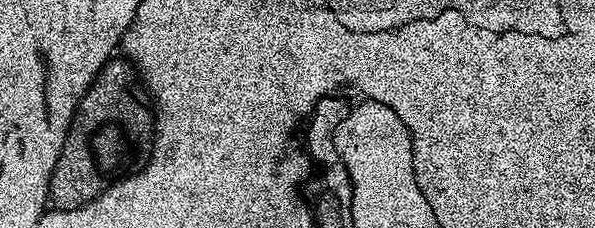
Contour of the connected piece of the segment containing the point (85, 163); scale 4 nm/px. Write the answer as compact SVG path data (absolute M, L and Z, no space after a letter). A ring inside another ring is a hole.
M111 57L74 110L64 149L56 161L56 169L52 169L49 202L59 211L88 205L106 190L106 175L112 174L114 167L119 167L123 176L142 170L150 160L153 126L154 112L133 66L125 58Z

